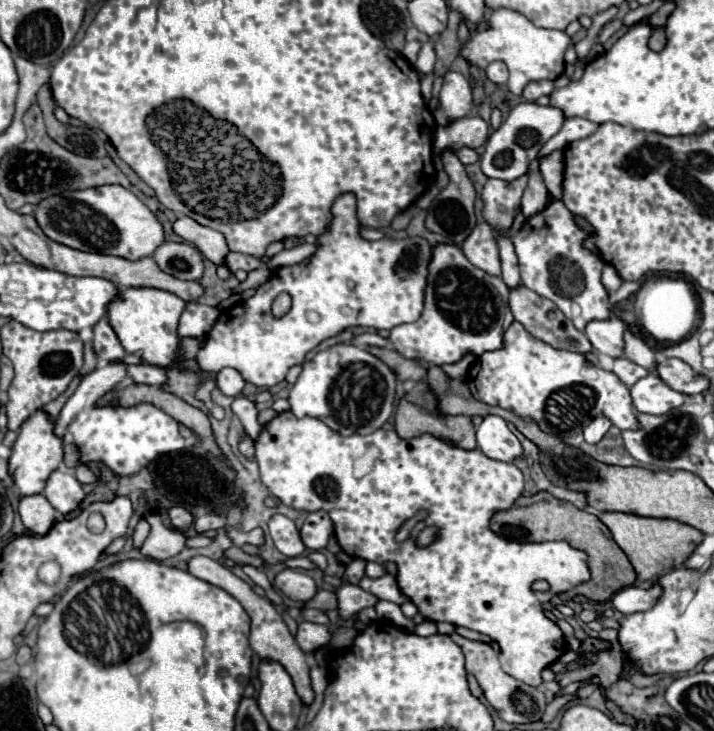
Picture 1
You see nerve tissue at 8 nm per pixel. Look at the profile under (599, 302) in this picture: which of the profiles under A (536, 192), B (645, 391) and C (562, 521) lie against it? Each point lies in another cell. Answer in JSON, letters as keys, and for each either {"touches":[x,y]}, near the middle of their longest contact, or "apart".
{"A":{"touches":[544,181]},"B":"apart","C":"apart"}

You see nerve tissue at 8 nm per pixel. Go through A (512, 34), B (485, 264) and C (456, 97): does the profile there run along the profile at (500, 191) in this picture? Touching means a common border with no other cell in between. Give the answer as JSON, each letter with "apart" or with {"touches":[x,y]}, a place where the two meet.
{"A":"apart","B":{"touches":[491,226]},"C":"apart"}

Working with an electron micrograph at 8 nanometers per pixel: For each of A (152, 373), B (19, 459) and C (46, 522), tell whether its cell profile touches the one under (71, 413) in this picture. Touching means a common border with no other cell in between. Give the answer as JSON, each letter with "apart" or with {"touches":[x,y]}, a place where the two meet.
{"A":{"touches":[124,373]},"B":{"touches":[53,431]},"C":"apart"}

